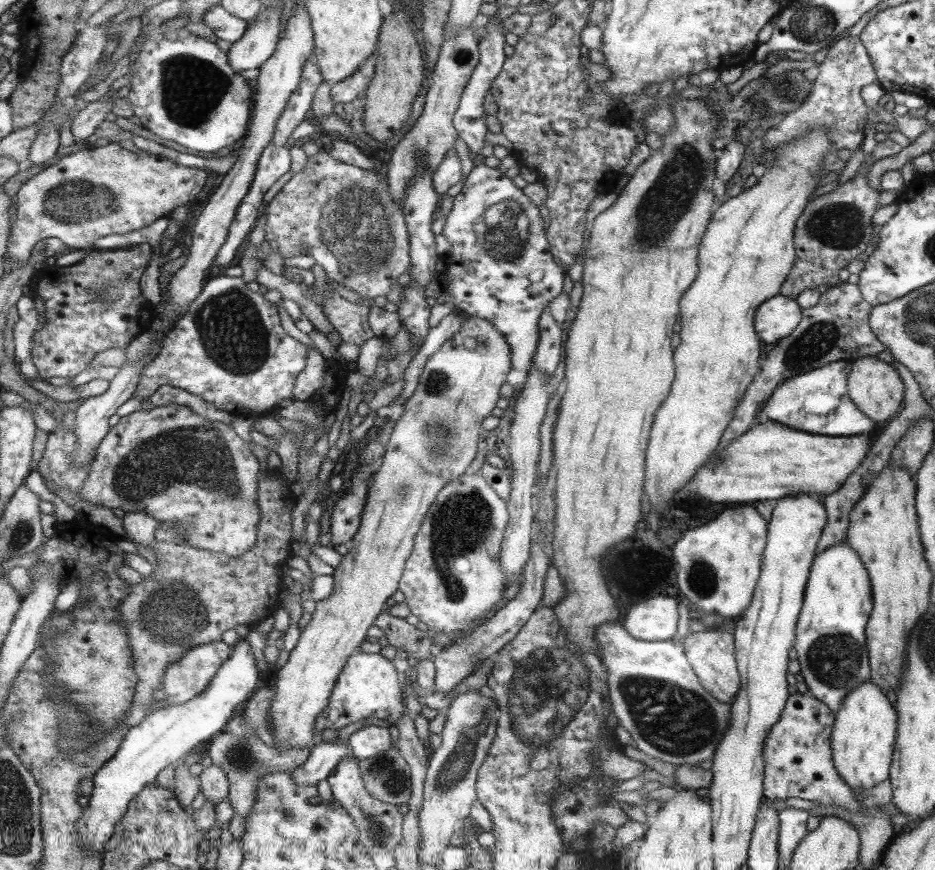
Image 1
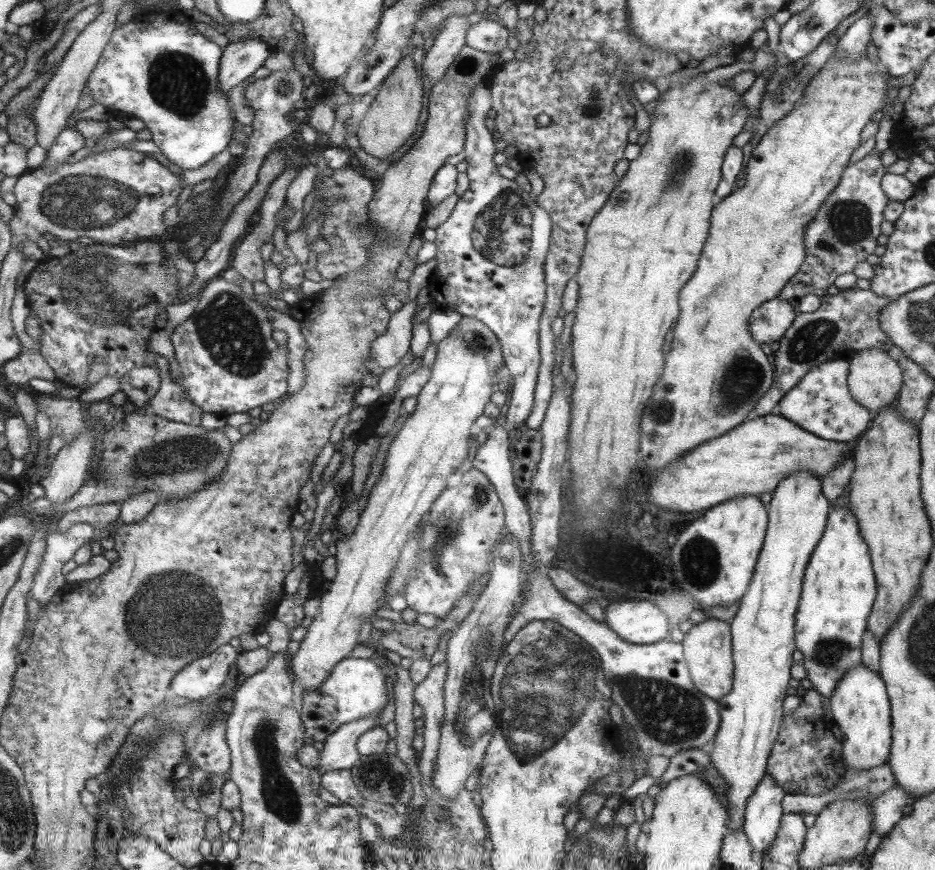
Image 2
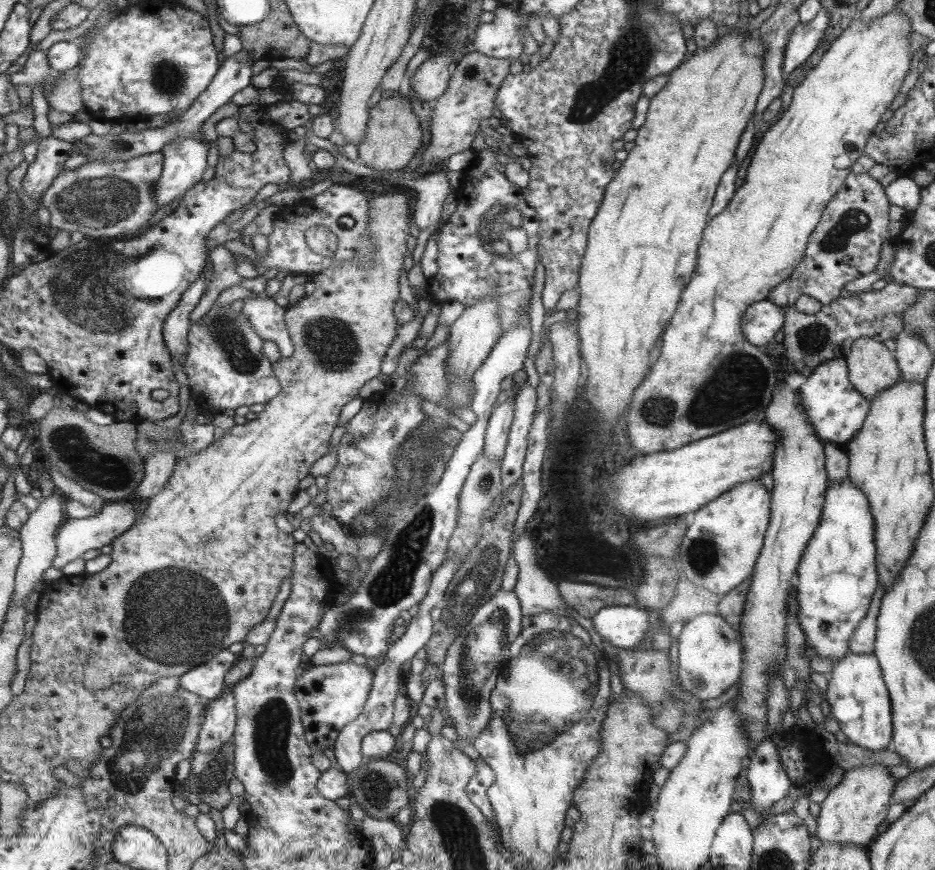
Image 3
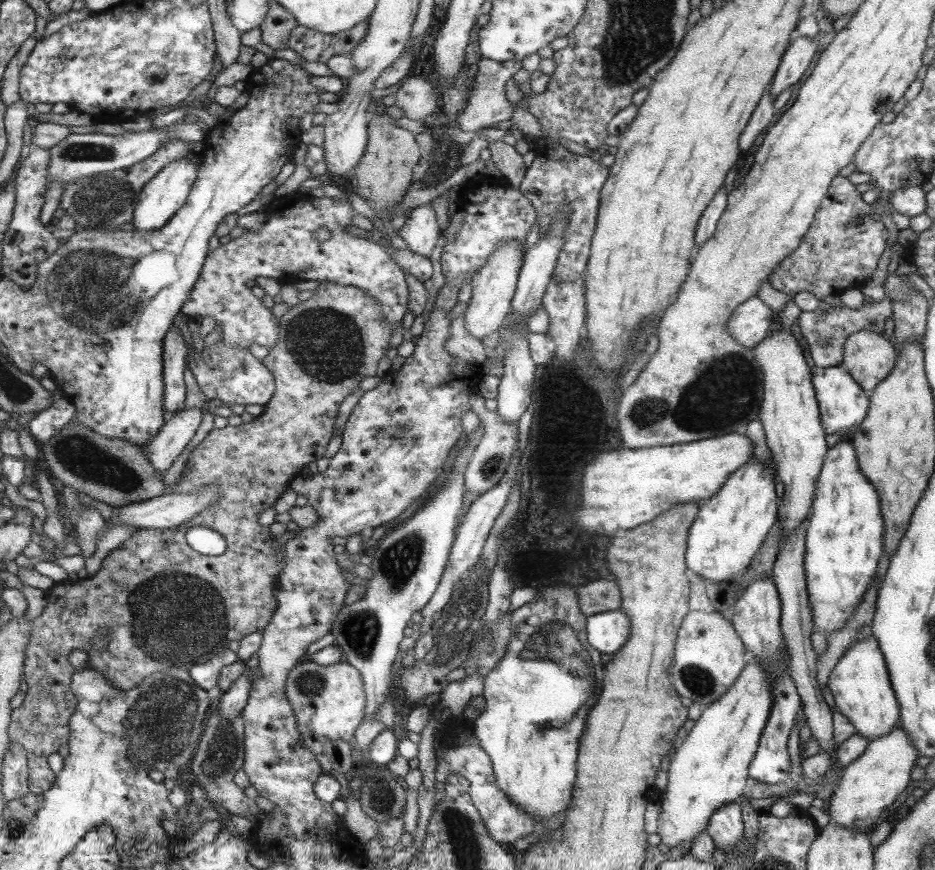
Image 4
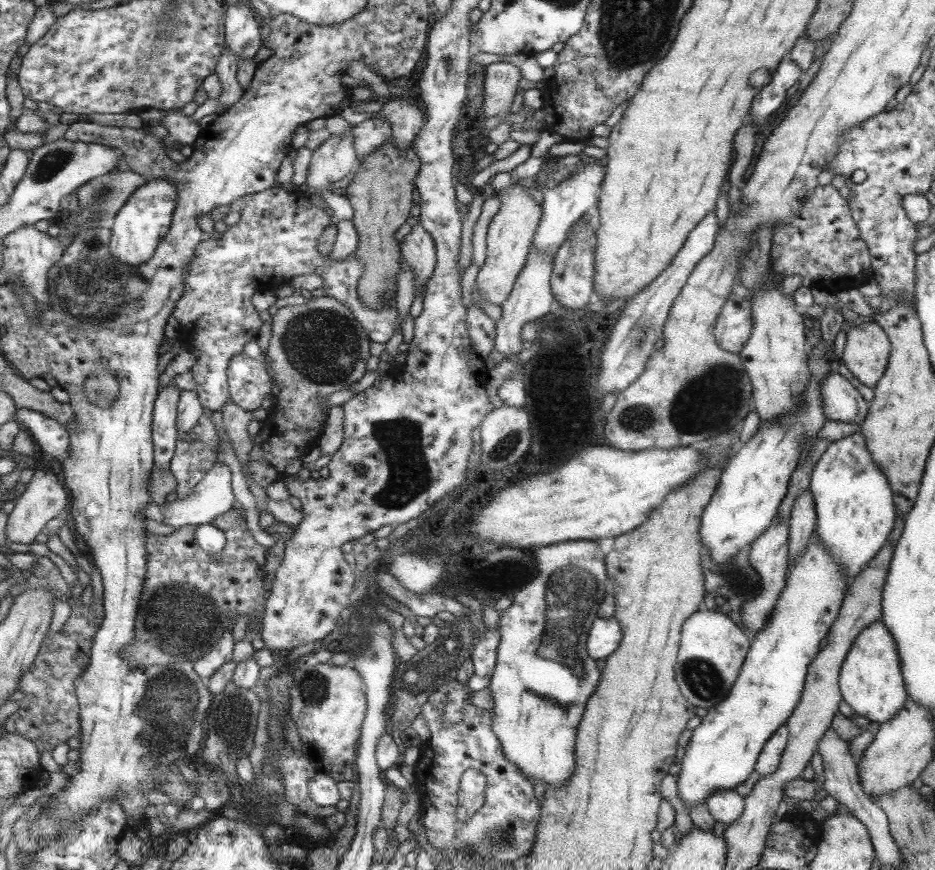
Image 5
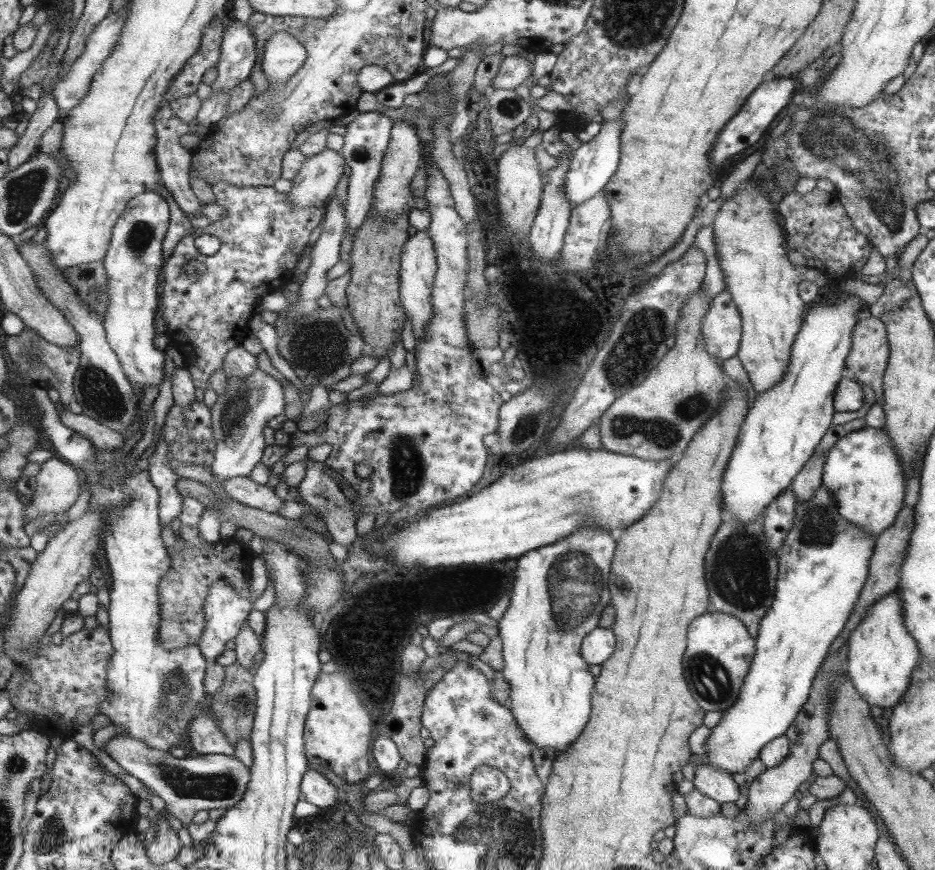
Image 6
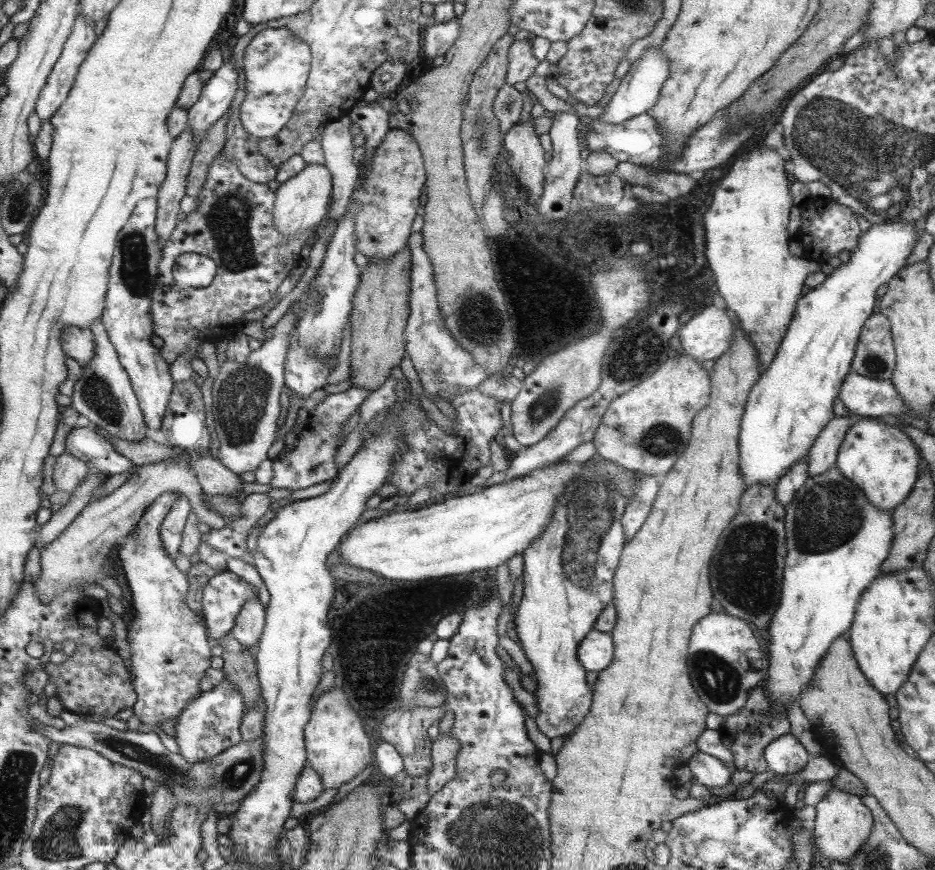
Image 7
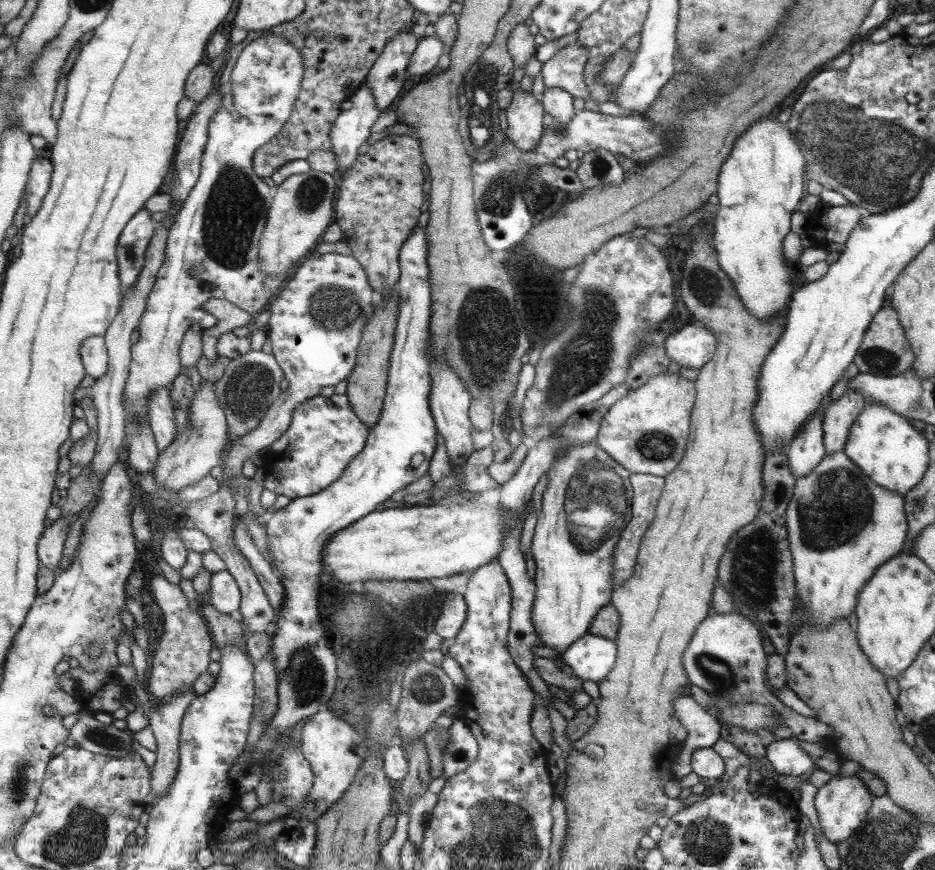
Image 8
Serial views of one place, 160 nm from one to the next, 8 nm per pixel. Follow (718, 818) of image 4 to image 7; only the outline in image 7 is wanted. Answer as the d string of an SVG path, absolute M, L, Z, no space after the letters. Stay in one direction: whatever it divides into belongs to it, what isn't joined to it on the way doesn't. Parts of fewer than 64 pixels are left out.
M698 750L685 764L688 766L692 778L702 784L703 788L720 793L730 789L729 778L731 778L732 772L720 760Z

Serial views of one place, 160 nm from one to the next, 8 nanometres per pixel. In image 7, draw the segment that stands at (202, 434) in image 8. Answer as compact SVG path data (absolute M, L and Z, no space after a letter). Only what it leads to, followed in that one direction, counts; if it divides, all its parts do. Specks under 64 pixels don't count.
M180 450L180 454L172 460L162 460L157 464L147 464L135 471L125 484L122 484L115 492L105 495L102 499L93 500L81 511L81 514L75 518L69 528L62 532L62 535L46 549L42 550L41 567L43 567L43 576L41 580L35 583L35 589L39 591L41 603L52 604L55 597L59 597L61 593L65 593L69 587L77 587L83 583L93 583L93 581L101 581L101 587L104 588L113 597L122 600L123 590L119 586L119 582L115 582L114 578L105 576L105 565L107 559L111 556L113 548L118 545L121 540L127 538L132 533L131 530L136 528L136 524L140 523L145 511L159 498L163 493L174 493L175 491L183 493L189 498L192 504L192 510L195 511L201 522L207 524L211 529L221 529L228 525L228 521L224 519L218 512L211 510L204 500L204 488L201 486L200 480L197 478L196 472L192 470L190 462L197 457L203 457L202 454L196 452L188 452L188 450Z

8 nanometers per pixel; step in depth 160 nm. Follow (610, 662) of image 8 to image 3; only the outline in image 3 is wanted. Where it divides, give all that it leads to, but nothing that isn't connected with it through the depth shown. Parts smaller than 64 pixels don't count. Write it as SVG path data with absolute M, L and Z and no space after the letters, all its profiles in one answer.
M635 605L607 606L595 613L591 624L601 641L622 649L633 649L649 635L650 614Z

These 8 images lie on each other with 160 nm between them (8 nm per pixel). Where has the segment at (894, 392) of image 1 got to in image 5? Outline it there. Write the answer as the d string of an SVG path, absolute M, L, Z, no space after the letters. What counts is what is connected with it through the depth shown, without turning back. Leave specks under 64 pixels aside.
M873 320L852 326L846 332L841 360L867 388L875 387L888 367L890 340L885 333Z

